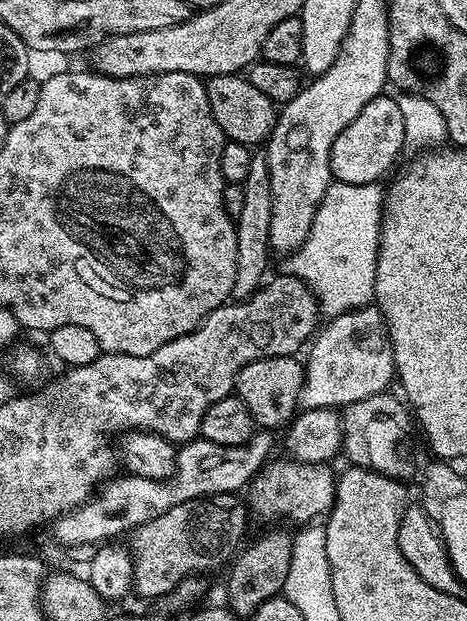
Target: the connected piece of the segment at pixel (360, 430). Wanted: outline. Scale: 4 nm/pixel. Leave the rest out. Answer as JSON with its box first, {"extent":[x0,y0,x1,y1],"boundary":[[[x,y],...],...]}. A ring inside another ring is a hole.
{"extent":[342,392,415,481],"boundary":[[[392,392],[371,395],[369,399],[357,400],[344,406],[342,419],[343,453],[356,468],[369,468],[395,480],[407,481],[413,473],[413,465],[403,451],[405,441],[415,423],[410,408],[404,400]],[[397,397],[397,398],[396,398]]]}

